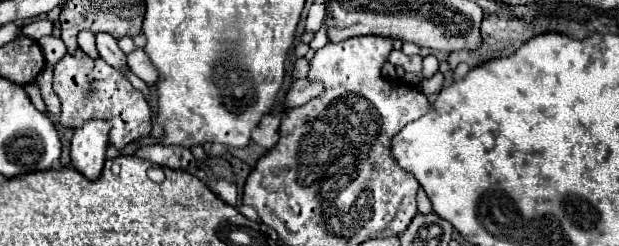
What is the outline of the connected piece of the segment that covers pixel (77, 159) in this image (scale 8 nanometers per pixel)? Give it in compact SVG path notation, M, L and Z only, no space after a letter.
M93 118L75 130L71 138L71 162L89 180L97 180L105 164L107 134L111 124L101 118Z

